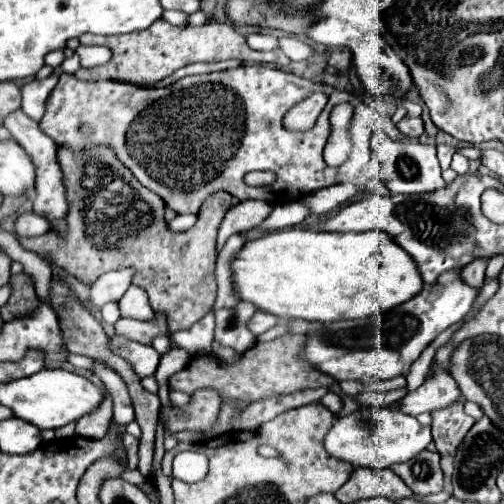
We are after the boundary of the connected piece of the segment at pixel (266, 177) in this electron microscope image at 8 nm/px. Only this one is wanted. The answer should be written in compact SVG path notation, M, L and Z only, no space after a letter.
M252 171L245 175L244 181L248 183L248 185L256 185L256 187L260 187L260 185L270 185L276 177L274 177L274 173L270 173L270 171Z

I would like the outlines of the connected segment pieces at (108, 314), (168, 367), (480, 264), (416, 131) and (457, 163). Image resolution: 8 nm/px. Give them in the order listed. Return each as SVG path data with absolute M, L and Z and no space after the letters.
M106 303L102 307L102 319L110 325L114 325L118 319L120 319L120 313L118 313L118 303Z
M172 348L162 355L154 377L158 383L158 396L161 406L172 407L169 401L169 378L176 372L183 369L189 362L190 355L182 348Z
M478 257L478 259L474 259L472 263L468 263L468 265L462 269L464 281L466 281L468 285L482 287L482 283L484 283L484 271L486 271L486 263L488 263L488 259L486 259L486 257Z
M404 117L400 123L396 123L396 127L408 139L418 139L424 133L424 121L420 117Z
M456 151L456 153L454 153L454 157L452 157L450 167L452 167L458 175L464 175L464 173L468 171L468 159L466 159L460 151Z

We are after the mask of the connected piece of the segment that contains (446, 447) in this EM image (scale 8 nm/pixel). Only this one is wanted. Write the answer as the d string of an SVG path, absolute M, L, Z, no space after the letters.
M454 403L446 409L432 411L432 435L436 451L440 455L454 455L456 447L462 443L468 429L474 425L474 419L464 413L462 403Z

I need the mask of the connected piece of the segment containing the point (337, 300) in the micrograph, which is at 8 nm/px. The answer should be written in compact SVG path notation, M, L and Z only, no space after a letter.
M282 229L282 231L272 231L266 233L264 237L258 237L254 241L248 241L232 259L230 263L232 269L232 285L236 289L236 295L240 301L248 301L252 303L258 311L264 313L272 313L280 319L306 319L306 321L322 321L322 323L330 323L330 321L340 321L340 319L362 319L368 315L378 315L384 311L390 311L392 307L412 299L422 287L424 281L420 279L420 273L416 269L416 265L412 263L412 259L408 257L408 253L400 247L396 247L396 243L392 243L390 235L384 235L384 231L366 231L366 233L324 233L324 231L310 231L310 229Z

